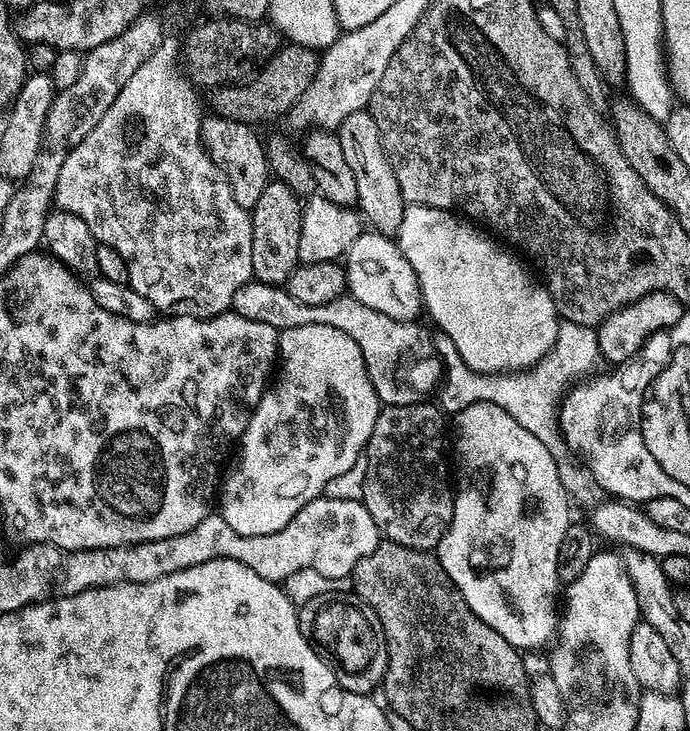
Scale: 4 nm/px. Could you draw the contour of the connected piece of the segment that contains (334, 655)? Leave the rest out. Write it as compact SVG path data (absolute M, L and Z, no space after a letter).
M320 592L304 605L301 603L298 608L300 629L302 638L306 638L318 658L330 666L341 686L354 694L367 696L384 683L388 669L386 638L378 614L374 614L359 596L348 592Z

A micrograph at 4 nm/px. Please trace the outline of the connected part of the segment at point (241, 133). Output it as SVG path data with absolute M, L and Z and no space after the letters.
M215 114L205 115L200 124L200 141L213 162L220 167L222 174L226 174L230 182L230 190L234 190L234 202L238 202L238 206L249 210L258 202L262 190L266 190L270 179L264 141L261 133L256 132L259 131L253 125Z

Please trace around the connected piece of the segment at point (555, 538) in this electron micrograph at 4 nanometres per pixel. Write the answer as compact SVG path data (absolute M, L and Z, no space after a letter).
M485 400L474 402L463 408L461 412L455 413L453 420L456 421L453 424L451 421L450 432L451 435L452 432L456 435L456 460L460 463L460 477L457 480L455 477L454 480L452 521L446 534L434 549L434 555L439 560L442 570L446 570L450 582L454 582L454 586L462 594L466 606L470 606L470 610L474 610L474 614L478 614L478 618L482 618L482 622L490 626L490 630L498 630L498 634L502 634L502 638L506 638L506 642L510 642L510 646L515 648L527 650L527 648L545 647L544 649L547 649L556 635L558 597L562 592L562 585L558 578L558 545L562 543L562 534L566 534L566 526L570 523L570 516L568 516L570 497L568 491L564 489L560 468L556 465L556 459L550 454L550 450L546 450L546 446L538 442L538 438L534 438L534 434L530 434L530 430L526 430L522 422L514 422L514 418L510 418L510 414L502 410L502 406L494 406L494 402Z

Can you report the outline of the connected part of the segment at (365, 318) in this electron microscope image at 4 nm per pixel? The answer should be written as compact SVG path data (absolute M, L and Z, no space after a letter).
M249 282L243 284L234 294L231 311L242 314L242 318L250 318L254 322L266 322L266 326L274 326L276 329L293 328L294 326L306 326L317 324L318 326L334 326L334 330L342 330L342 334L350 334L354 342L366 340L368 326L394 326L394 319L387 316L382 318L382 313L370 306L364 306L350 295L334 298L334 302L326 302L322 306L306 306L302 302L294 302L290 298L287 287L279 284L262 284Z

